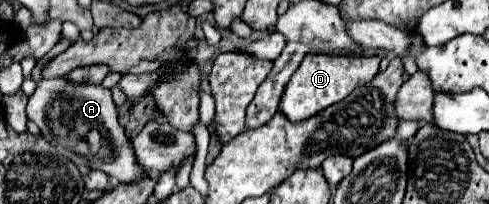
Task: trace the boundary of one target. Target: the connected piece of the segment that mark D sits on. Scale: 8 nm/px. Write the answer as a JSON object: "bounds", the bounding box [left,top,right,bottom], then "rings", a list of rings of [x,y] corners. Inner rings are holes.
{"bounds":[279,54,381,122],"rings":[[[309,54],[303,58],[297,72],[291,76],[289,84],[285,86],[285,92],[279,102],[281,114],[287,116],[291,122],[307,120],[309,116],[319,114],[327,106],[341,102],[347,98],[355,88],[371,82],[379,70],[381,58],[377,56],[327,56],[327,54]]]}

